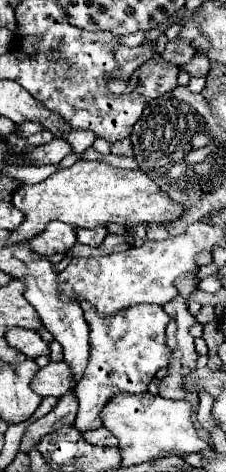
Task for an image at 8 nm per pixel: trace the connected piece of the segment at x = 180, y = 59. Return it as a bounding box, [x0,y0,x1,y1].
[161,37,195,67]

